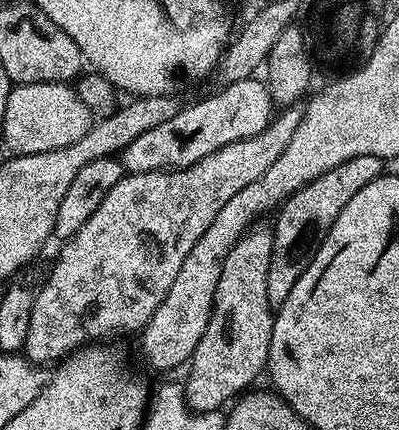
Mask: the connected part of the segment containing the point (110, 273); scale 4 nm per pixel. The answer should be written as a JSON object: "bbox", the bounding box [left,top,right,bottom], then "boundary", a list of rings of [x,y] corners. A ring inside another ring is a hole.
{"bbox":[23,101,306,365],"boundary":[[[301,101],[288,104],[280,111],[281,115],[276,114],[261,133],[231,142],[191,167],[126,174],[105,195],[104,201],[74,237],[60,246],[59,260],[51,276],[44,281],[43,288],[35,291],[33,309],[29,313],[29,337],[25,337],[23,346],[26,358],[36,365],[54,364],[88,342],[87,330],[90,327],[91,335],[95,338],[92,340],[95,341],[102,340],[99,339],[102,335],[111,335],[114,331],[138,332],[146,327],[147,322],[155,316],[155,310],[161,305],[165,293],[169,293],[169,285],[173,285],[190,249],[209,229],[222,206],[234,194],[245,189],[246,185],[263,176],[265,170],[281,157],[304,117],[306,104]]]}

